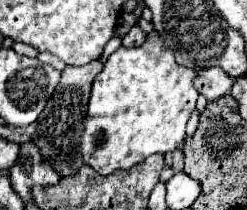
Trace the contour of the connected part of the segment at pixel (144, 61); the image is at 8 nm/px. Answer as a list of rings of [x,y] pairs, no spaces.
[[[152,30],[150,34],[146,34],[144,44],[140,46],[134,46],[134,48],[120,46],[116,52],[112,52],[102,72],[94,78],[94,84],[92,84],[88,116],[84,122],[84,134],[80,142],[84,162],[92,166],[98,174],[110,174],[120,168],[126,170],[156,152],[166,154],[180,148],[184,142],[186,122],[192,110],[196,108],[196,100],[198,100],[198,90],[194,88],[196,74],[198,74],[196,70],[176,64],[174,52],[166,48],[158,30]]]

